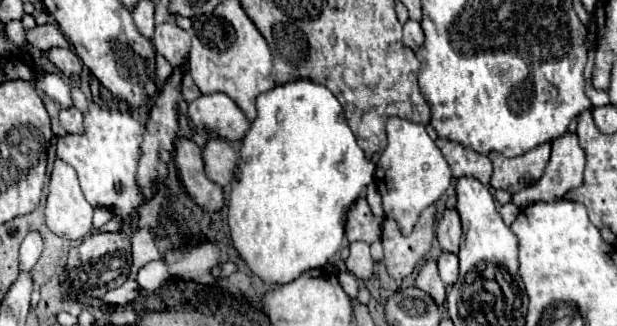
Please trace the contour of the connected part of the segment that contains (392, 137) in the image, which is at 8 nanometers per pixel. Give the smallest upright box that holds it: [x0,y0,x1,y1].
[374,117,452,235]

